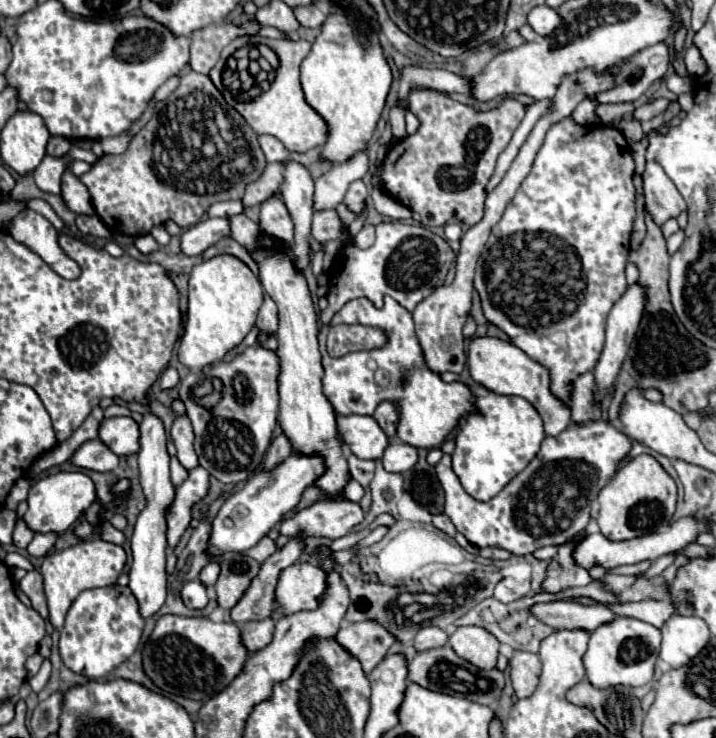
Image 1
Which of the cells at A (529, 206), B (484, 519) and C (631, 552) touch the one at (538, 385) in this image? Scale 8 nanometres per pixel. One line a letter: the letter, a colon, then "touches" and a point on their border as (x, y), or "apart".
A: touches (544, 368)
B: touches (561, 432)
C: apart

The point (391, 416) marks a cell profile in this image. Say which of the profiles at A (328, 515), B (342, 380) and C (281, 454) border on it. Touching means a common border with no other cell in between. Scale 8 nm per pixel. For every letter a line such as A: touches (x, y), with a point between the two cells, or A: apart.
A: apart
B: touches (397, 413)
C: apart

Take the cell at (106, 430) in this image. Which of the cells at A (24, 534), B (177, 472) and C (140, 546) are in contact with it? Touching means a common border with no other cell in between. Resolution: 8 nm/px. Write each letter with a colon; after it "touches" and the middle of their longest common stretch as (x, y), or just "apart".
A: apart
B: apart
C: touches (138, 438)

